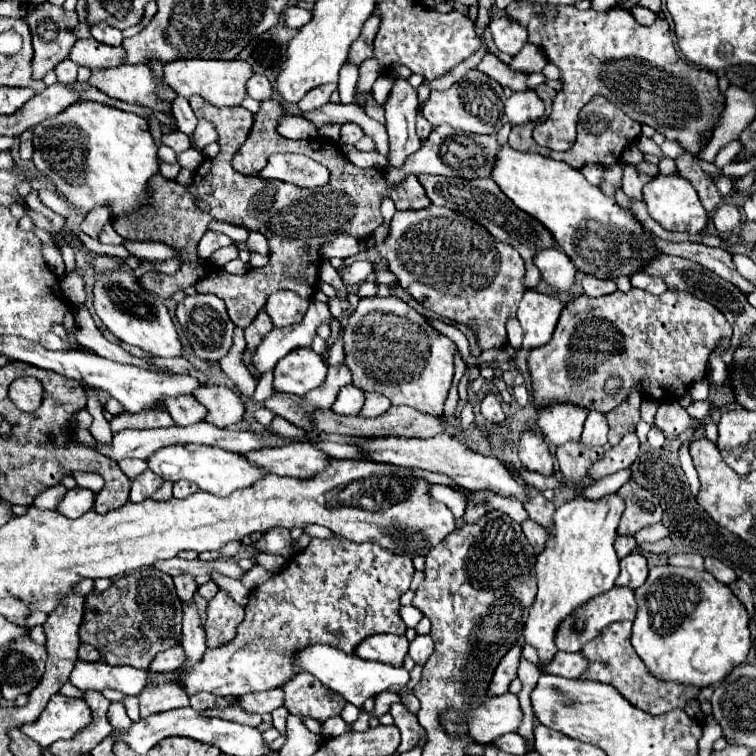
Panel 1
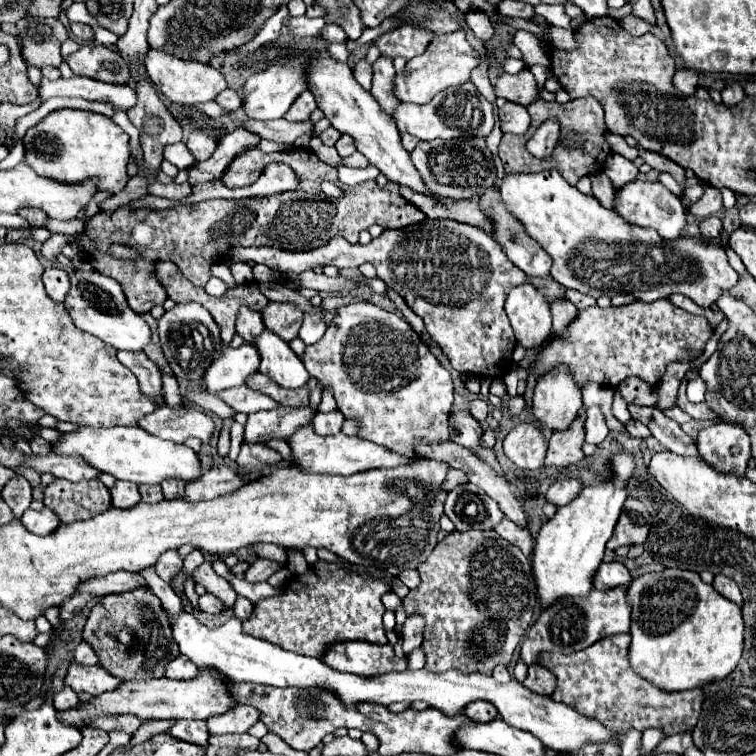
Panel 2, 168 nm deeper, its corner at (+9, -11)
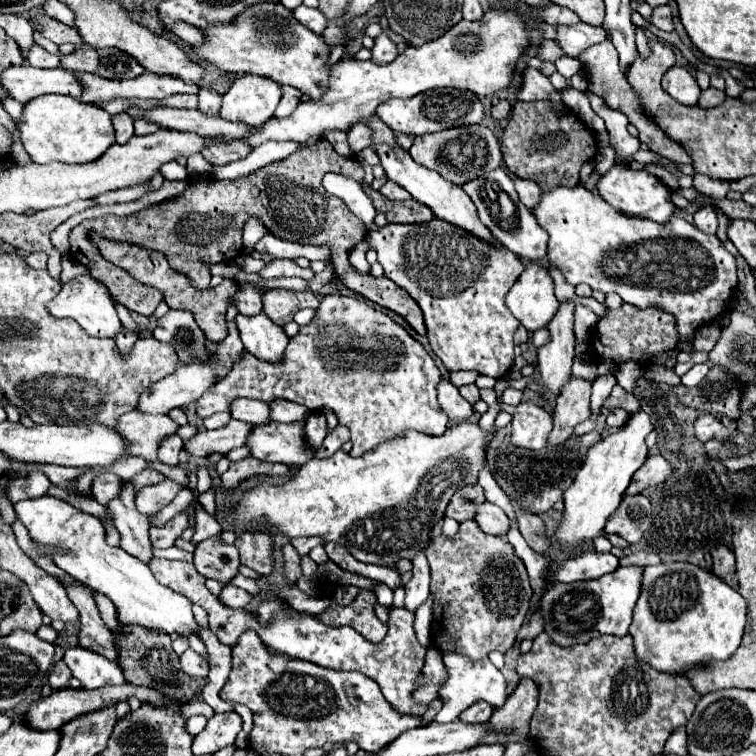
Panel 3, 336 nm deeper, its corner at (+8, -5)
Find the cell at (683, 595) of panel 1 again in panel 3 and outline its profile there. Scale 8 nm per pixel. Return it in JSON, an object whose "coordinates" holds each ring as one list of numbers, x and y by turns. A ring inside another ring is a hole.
{"coordinates":[[660,563,654,567,644,567,642,593,634,607,634,621,630,625,630,635,634,637,636,655,654,665,654,669,664,673,684,673,686,669,704,661,726,661,740,647,746,625,746,601,742,595,716,577,692,563]]}

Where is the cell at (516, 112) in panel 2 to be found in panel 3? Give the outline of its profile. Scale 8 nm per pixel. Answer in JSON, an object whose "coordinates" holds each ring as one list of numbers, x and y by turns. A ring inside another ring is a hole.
{"coordinates":[[500,99,494,107,492,107,492,117,496,119,496,121,502,121,502,119,506,119,508,115,510,115,510,103,506,101,506,99]]}

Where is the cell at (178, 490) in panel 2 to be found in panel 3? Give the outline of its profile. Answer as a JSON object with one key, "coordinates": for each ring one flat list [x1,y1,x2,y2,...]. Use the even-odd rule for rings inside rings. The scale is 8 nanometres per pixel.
{"coordinates":[[178,435,166,437,166,441,162,441,162,447,158,451,158,459,166,465,178,465,180,449,182,449,182,439]]}

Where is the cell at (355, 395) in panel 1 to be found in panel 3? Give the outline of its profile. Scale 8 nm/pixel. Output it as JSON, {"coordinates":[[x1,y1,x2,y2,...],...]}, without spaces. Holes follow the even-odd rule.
{"coordinates":[[312,413,306,419,306,441,310,445,322,445,326,437,326,417,322,413]]}

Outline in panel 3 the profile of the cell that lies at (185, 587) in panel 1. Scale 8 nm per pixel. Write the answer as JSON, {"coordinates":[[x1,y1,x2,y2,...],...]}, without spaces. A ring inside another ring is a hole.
{"coordinates":[[176,513,164,527,150,529,150,543,154,547,172,547,174,539,188,527,188,517,184,513]]}

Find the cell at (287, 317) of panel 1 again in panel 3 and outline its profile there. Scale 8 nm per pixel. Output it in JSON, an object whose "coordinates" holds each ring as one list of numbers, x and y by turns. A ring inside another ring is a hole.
{"coordinates":[[270,289,264,293,264,311,266,315,276,323,276,325,284,325,288,323,294,313,298,313,300,309,316,309,320,305,320,301,316,299,316,295,306,289,306,291,290,291,290,289]]}

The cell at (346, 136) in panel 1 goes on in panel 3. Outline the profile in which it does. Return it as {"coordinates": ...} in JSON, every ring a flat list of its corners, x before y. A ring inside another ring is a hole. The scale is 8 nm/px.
{"coordinates":[[358,123,354,125,354,129,348,131,348,143,354,153,360,153,362,149,366,149,370,145,370,137,372,137,372,129,366,123]]}

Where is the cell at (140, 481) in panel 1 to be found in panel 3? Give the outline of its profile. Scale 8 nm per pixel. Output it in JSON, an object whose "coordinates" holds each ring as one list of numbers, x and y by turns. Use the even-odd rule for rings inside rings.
{"coordinates":[[100,473,94,477,92,487,90,487,90,495,100,503,106,505,110,499,114,499,122,489,122,479,114,473]]}

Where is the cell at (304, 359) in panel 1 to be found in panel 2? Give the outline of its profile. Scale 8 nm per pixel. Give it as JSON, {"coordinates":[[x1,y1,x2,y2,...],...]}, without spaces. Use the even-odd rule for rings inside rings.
{"coordinates":[[263,331,255,345,261,353,261,367,263,375,269,375,279,387,283,389,299,389,309,381,309,373,301,359,291,351,291,347,271,331]]}

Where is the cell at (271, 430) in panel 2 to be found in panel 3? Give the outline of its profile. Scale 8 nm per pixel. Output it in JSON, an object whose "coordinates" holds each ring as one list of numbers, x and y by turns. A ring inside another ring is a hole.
{"coordinates":[[230,419,230,423,216,431,198,431,192,439,184,441,184,451,192,457,208,457,212,453,226,455,234,447,242,447,252,425]]}

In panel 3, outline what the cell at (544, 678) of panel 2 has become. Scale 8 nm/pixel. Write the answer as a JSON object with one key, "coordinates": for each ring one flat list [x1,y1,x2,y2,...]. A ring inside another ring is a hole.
{"coordinates":[[522,679,516,691,506,699,506,705,502,705,502,709,494,709,488,723,494,725,494,729,510,729,510,725,514,725,516,733,514,737,510,737,508,743,520,743,528,737,528,725,536,709,536,703,538,687,532,679]]}

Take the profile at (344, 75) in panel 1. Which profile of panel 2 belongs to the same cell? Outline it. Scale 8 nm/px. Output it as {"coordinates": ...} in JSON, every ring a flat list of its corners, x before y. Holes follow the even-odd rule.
{"coordinates":[[345,39,345,41,341,41,341,43,333,43,333,45,329,47,329,55,331,55,335,61,339,61,339,63,347,63,347,59,349,59,347,41,349,41,349,39]]}

